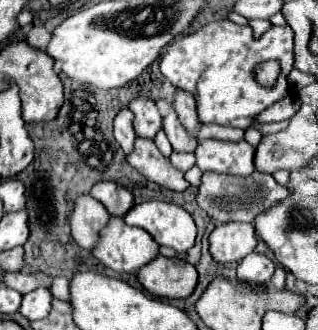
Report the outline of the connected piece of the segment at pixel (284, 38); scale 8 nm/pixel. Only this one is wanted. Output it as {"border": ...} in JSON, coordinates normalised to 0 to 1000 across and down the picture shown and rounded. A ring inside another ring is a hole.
{"border":[[[714,58],[664,64],[619,94],[563,106],[525,136],[500,179],[500,209],[557,270],[594,276],[613,294],[632,373],[777,391],[821,336],[909,288],[903,227],[921,209],[921,94],[915,82],[852,82],[840,100],[802,112],[783,76],[758,82]],[[852,179],[877,191],[884,221],[858,270],[833,270],[802,245],[802,203]]]}

